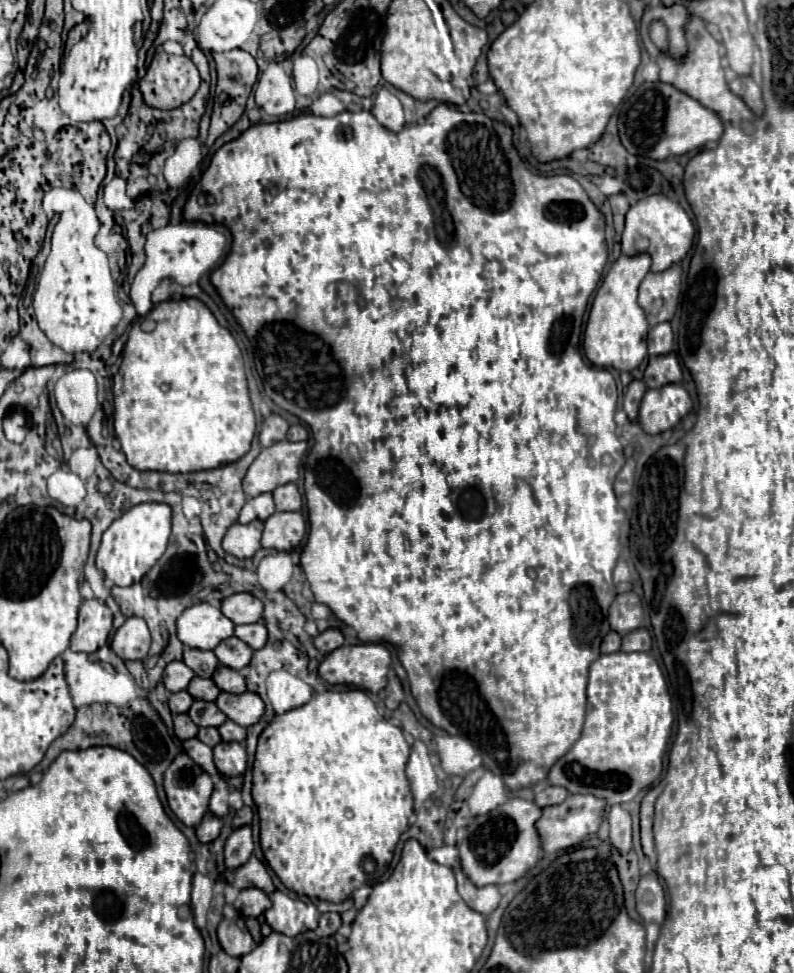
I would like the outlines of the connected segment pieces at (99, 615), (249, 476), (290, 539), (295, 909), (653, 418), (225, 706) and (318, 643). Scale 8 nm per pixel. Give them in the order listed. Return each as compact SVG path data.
M83 600L79 608L79 626L71 636L71 650L75 652L97 652L107 644L111 632L113 614L103 600Z
M281 440L269 448L263 448L245 474L243 480L245 494L259 496L263 492L273 492L281 484L297 482L299 462L305 450L307 442L289 442L289 440Z
M275 512L265 520L261 546L291 552L305 536L305 522L299 512Z
M275 890L269 894L271 908L263 914L267 924L285 936L297 936L305 930L315 930L319 922L319 910L303 900L293 900L287 894Z
M667 384L645 392L639 408L639 422L647 434L659 434L671 430L691 408L689 392L681 384Z
M221 692L219 698L215 700L215 704L229 720L233 720L245 728L259 722L259 718L263 716L263 710L265 710L263 700L253 692L243 692L243 694Z
M329 628L329 630L321 632L321 634L317 634L317 636L313 638L313 644L315 644L315 648L317 648L321 654L329 654L331 650L343 646L343 634L341 634L337 628Z

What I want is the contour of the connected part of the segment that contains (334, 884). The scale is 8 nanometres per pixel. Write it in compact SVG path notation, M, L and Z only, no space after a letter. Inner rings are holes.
M347 690L347 692L315 692L311 700L299 708L293 708L285 714L277 714L267 728L259 736L257 754L253 762L253 800L257 806L259 822L261 822L261 850L271 866L271 870L279 876L279 880L293 892L305 894L309 898L321 898L329 902L341 902L349 898L349 894L363 884L369 882L369 870L379 872L389 868L393 860L393 850L399 842L399 836L409 828L409 816L413 814L413 796L409 790L409 782L405 778L405 764L409 760L409 744L403 738L403 730L387 722L375 708L373 700L363 690Z

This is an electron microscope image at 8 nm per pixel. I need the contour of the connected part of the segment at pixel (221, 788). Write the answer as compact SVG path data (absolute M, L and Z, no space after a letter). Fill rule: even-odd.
M221 778L221 780L217 780L215 790L213 790L213 794L211 794L211 800L209 800L209 810L211 810L215 816L219 816L219 818L223 818L223 816L227 814L227 810L229 810L227 796L229 796L229 788L227 788L225 780Z

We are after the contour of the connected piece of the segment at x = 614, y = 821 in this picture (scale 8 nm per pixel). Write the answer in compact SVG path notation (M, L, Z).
M613 806L609 812L609 840L613 846L617 846L623 854L631 850L631 814L621 808Z

